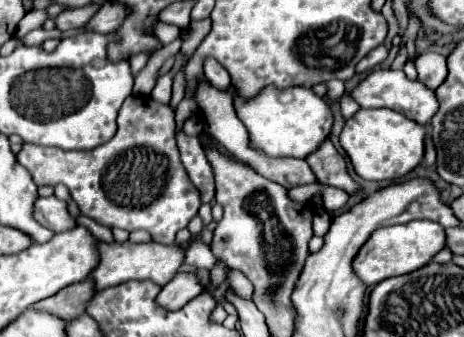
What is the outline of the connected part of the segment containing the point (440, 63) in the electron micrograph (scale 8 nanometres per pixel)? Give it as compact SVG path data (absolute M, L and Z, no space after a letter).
M424 52L416 58L416 70L418 70L418 80L430 88L430 90L436 90L444 78L446 78L446 58L436 54L436 52Z

